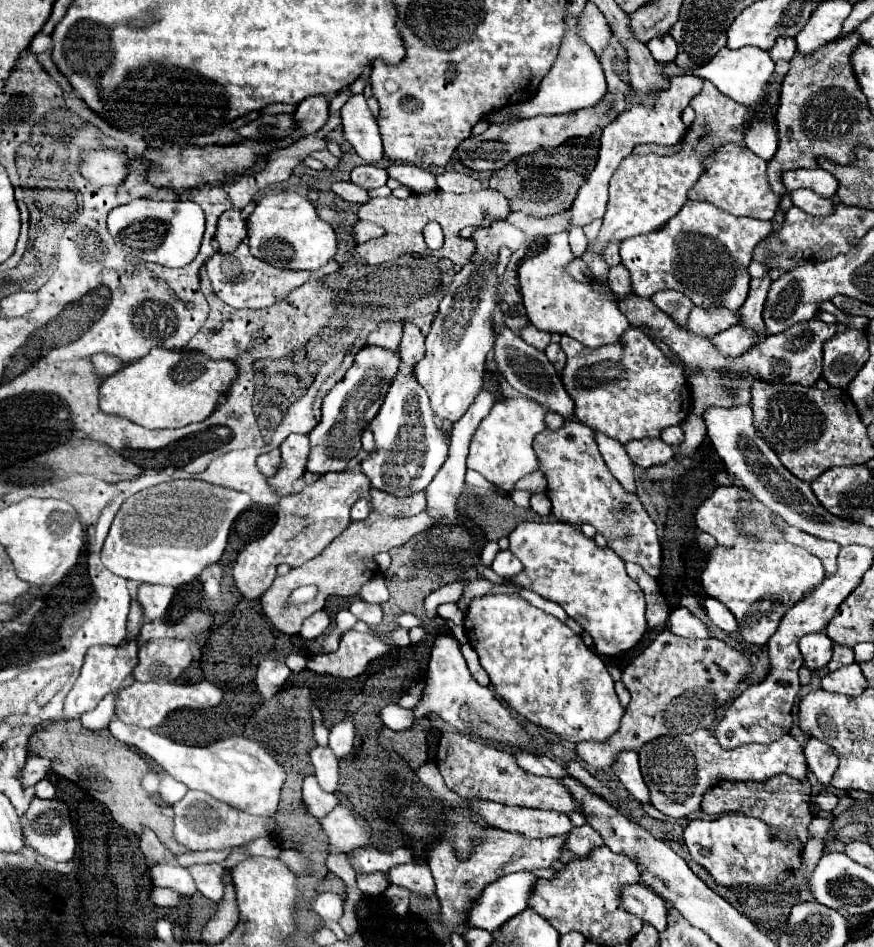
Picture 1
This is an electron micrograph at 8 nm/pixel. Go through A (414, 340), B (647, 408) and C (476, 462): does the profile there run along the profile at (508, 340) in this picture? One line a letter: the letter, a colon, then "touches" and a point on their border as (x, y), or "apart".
A: apart
B: touches (567, 392)
C: touches (535, 401)

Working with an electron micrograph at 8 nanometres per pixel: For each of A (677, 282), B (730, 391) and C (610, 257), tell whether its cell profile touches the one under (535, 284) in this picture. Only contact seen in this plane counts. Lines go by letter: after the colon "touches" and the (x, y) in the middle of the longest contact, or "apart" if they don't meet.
A: apart
B: touches (623, 313)
C: apart

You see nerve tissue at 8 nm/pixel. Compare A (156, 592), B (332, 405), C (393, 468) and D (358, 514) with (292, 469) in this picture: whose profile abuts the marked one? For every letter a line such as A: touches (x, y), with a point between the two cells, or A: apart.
A: apart
B: touches (309, 452)
C: apart
D: apart

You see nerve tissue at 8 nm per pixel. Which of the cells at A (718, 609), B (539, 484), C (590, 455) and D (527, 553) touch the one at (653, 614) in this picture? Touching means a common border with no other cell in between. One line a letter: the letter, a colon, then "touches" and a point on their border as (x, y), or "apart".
A: apart
B: apart
C: touches (642, 568)
D: touches (641, 590)

